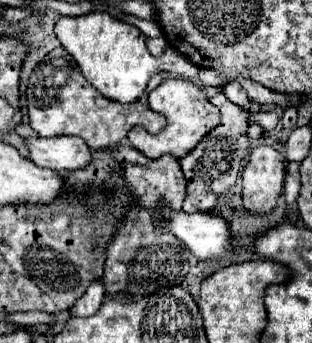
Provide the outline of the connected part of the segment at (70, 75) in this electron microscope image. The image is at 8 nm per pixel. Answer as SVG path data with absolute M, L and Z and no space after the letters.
M61 46L51 50L31 72L27 84L27 110L29 124L39 136L79 136L91 150L121 142L133 126L141 126L149 134L157 134L165 126L163 116L151 112L139 100L135 104L115 104L105 96L99 96L99 92L95 92L95 88L83 78L71 54Z

